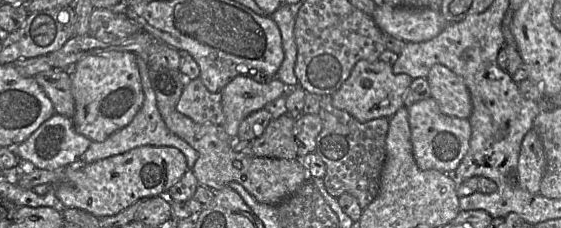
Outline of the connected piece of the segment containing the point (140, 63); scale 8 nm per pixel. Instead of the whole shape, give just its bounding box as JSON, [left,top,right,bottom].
[78,55,198,169]

